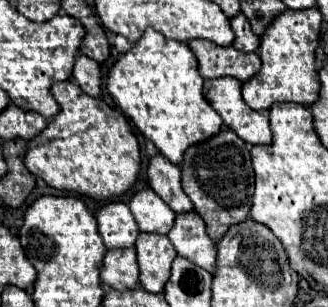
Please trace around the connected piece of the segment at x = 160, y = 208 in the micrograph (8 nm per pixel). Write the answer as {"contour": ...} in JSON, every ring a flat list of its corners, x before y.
{"contour":[[151,189,135,193,129,209,143,233,167,235,175,223,175,211,171,211,171,207,167,207,167,203]]}

